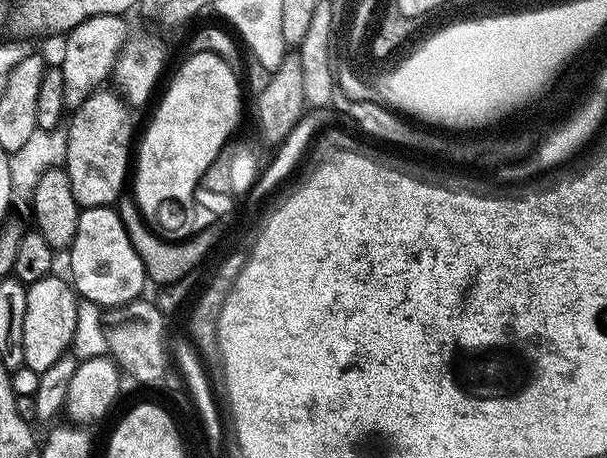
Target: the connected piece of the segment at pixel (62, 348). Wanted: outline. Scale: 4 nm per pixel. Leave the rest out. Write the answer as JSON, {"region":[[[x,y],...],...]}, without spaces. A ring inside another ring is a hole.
{"region":[[[48,275],[37,279],[37,283],[27,286],[27,298],[25,299],[25,359],[23,364],[28,365],[39,374],[49,371],[57,359],[61,359],[72,348],[74,331],[77,328],[77,309],[80,298],[74,288],[66,280],[54,275]]]}

